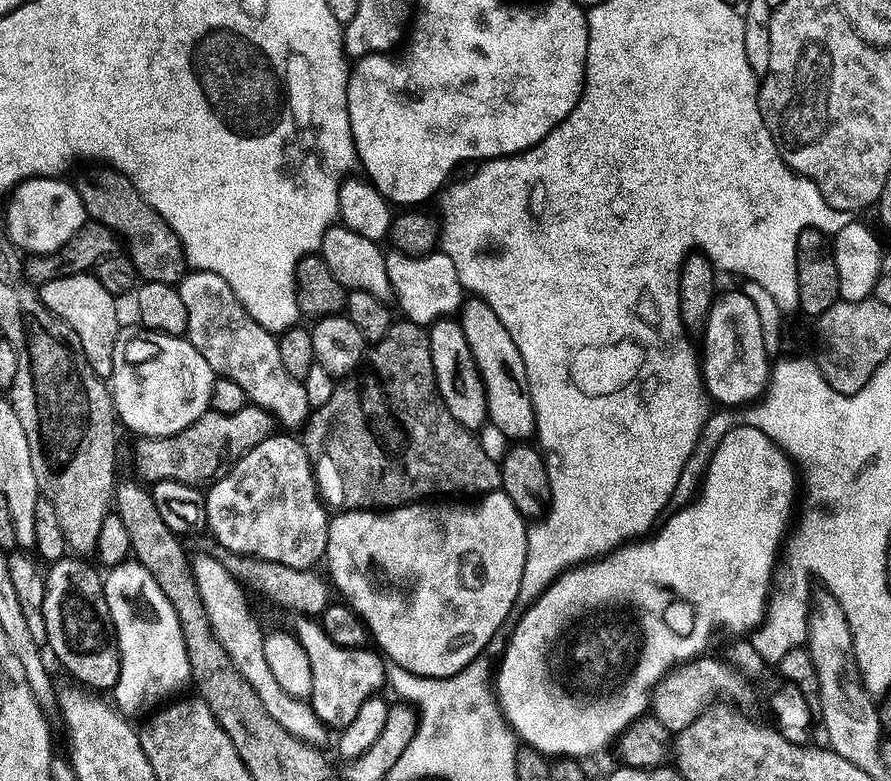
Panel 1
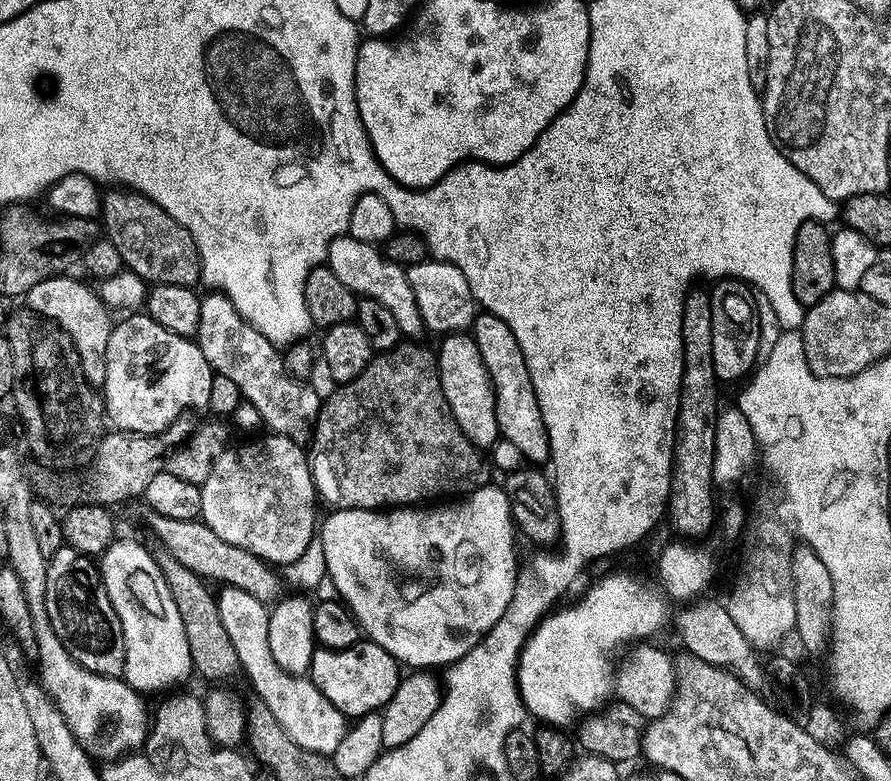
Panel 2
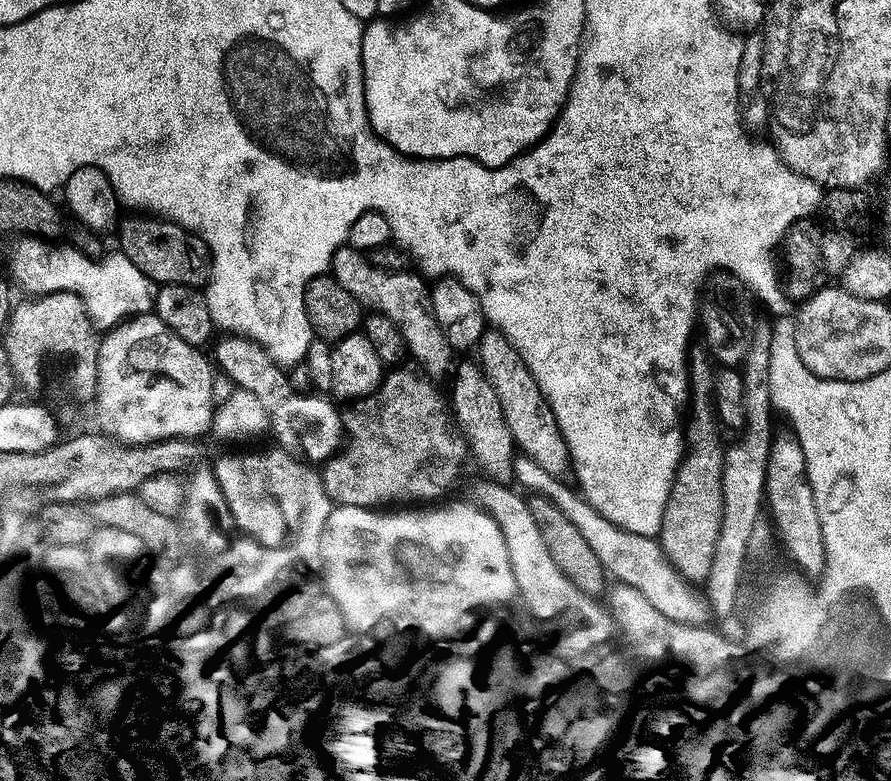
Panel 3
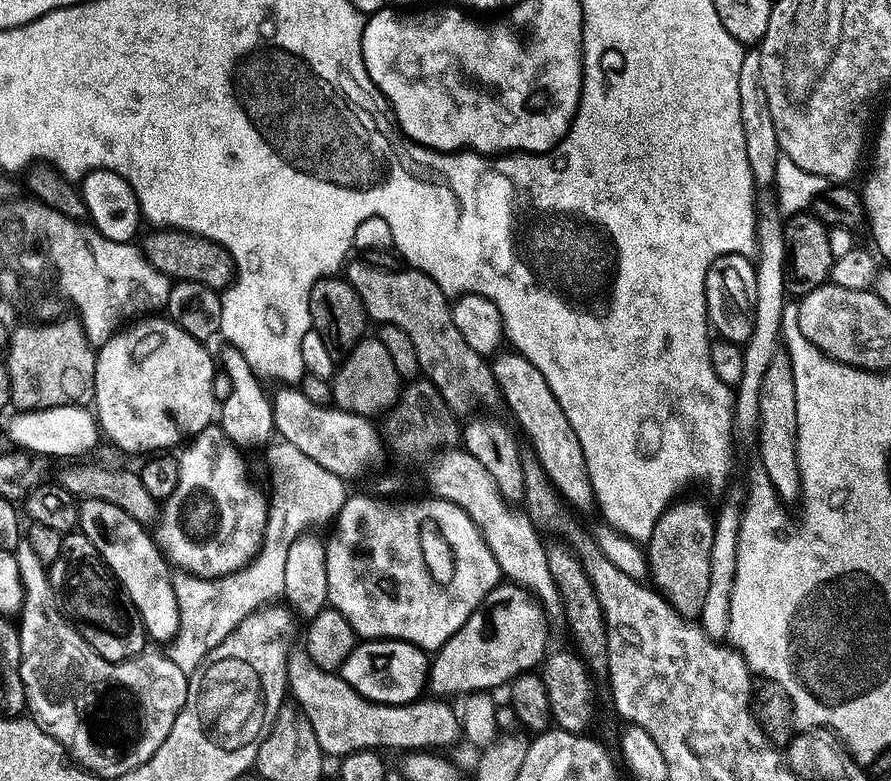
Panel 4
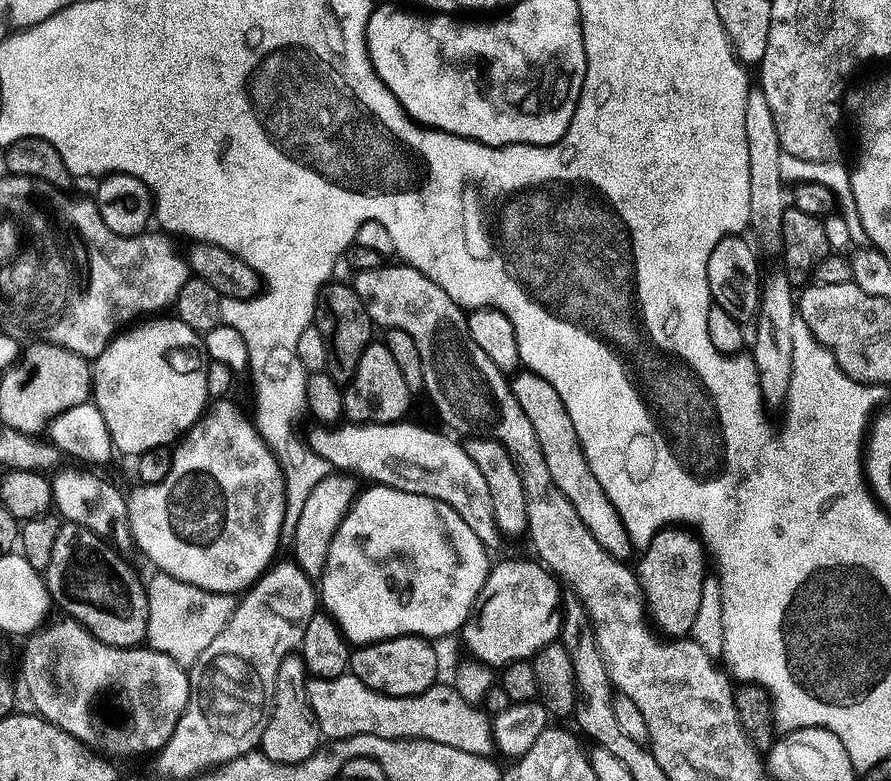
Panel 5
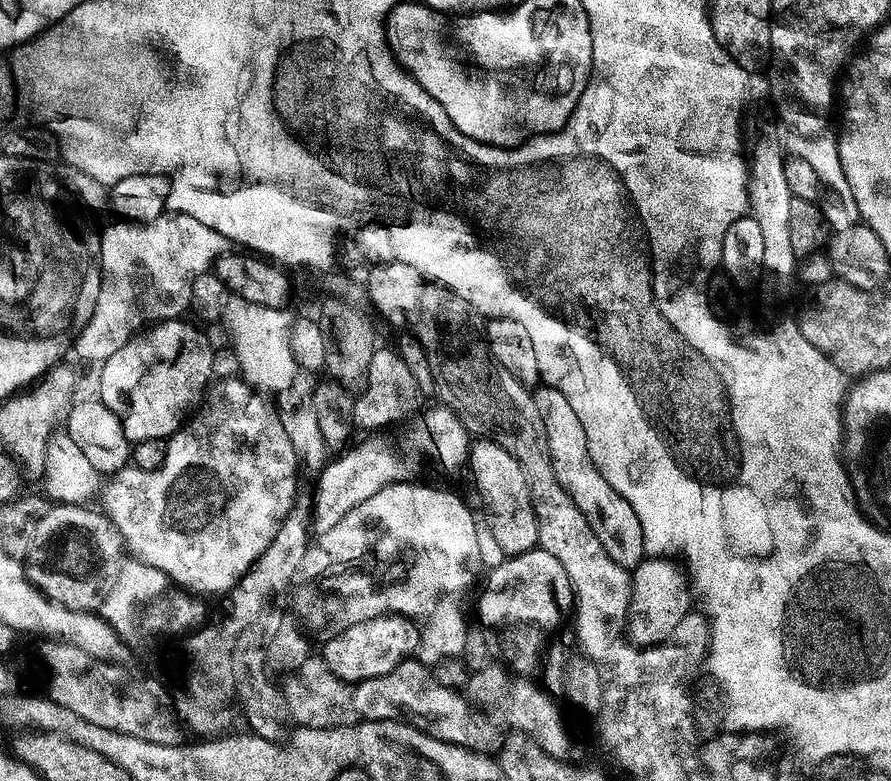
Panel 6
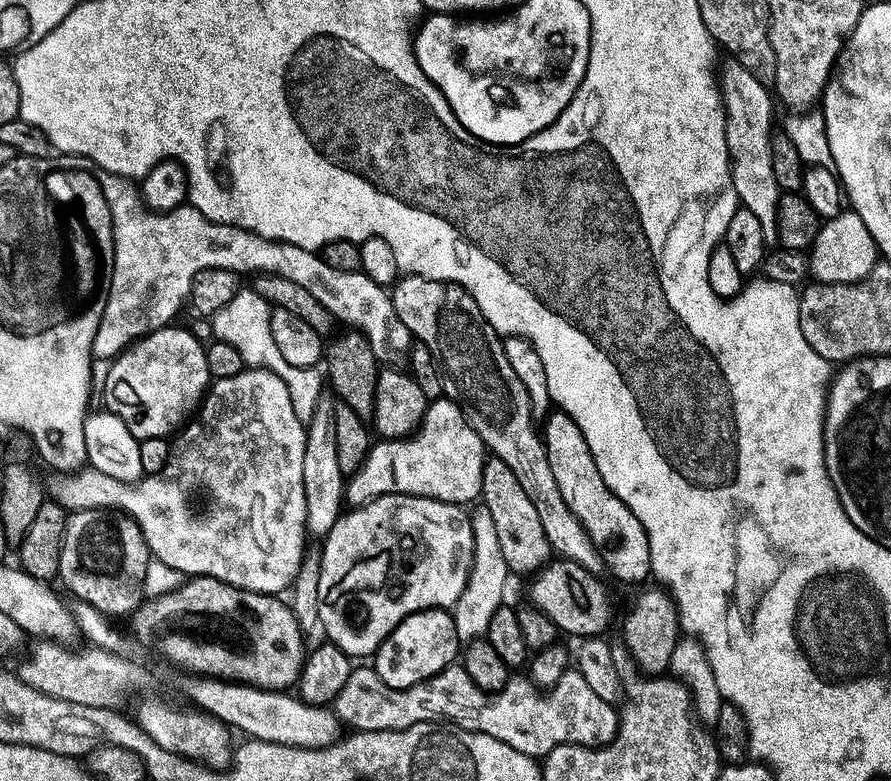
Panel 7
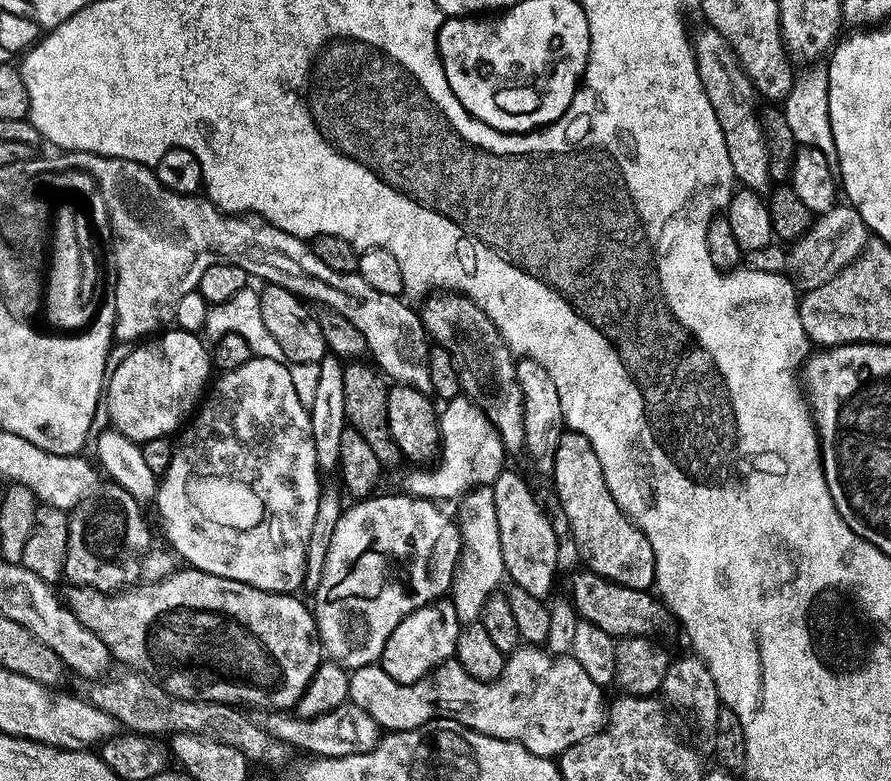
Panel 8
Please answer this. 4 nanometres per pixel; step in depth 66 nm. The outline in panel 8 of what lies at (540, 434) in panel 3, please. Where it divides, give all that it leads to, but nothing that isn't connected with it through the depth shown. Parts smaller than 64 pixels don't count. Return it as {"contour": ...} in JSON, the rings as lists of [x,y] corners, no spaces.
{"contour":[[[565,431],[556,455],[555,480],[556,496],[564,503],[568,528],[576,539],[581,558],[588,563],[585,564],[587,571],[632,590],[647,592],[655,589],[654,546],[650,546],[646,534],[642,534],[642,530],[620,509],[618,502],[614,502],[610,486],[606,486],[602,462],[598,462],[594,446],[590,446],[582,434]]]}

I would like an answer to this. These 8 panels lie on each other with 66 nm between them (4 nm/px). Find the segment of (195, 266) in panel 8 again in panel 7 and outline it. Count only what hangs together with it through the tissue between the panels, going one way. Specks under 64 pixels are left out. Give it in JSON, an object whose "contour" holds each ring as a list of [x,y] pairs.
{"contour":[[[100,172],[98,179],[100,189],[110,206],[112,215],[112,241],[114,242],[114,266],[112,267],[112,285],[108,295],[106,314],[102,318],[102,326],[98,330],[98,338],[94,338],[92,355],[97,361],[115,361],[116,357],[128,351],[137,340],[143,340],[154,332],[160,332],[173,323],[172,320],[191,301],[192,283],[198,274],[211,268],[221,268],[237,274],[252,272],[265,276],[281,276],[290,278],[297,286],[310,290],[326,310],[330,310],[337,321],[348,324],[370,342],[377,360],[384,366],[400,366],[409,359],[414,347],[411,330],[398,316],[389,289],[378,286],[363,272],[339,273],[324,261],[323,255],[307,252],[293,244],[281,244],[259,232],[248,232],[242,228],[231,228],[225,224],[216,224],[206,218],[197,208],[185,206],[173,212],[154,212],[144,203],[141,189],[125,176],[115,176],[109,172]]]}

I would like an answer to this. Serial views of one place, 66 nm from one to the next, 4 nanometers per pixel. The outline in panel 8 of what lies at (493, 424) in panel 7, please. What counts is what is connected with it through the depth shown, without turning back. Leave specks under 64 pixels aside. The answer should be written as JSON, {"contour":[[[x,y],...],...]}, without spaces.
{"contour":[[[432,294],[424,302],[424,310],[422,308],[424,328],[439,347],[444,348],[452,355],[452,361],[456,363],[456,369],[460,375],[463,395],[471,398],[483,411],[488,413],[489,419],[500,431],[502,442],[509,453],[523,453],[525,451],[526,426],[524,425],[524,395],[516,373],[518,360],[508,349],[508,344],[500,336],[500,331],[496,329],[494,322],[490,322],[487,314],[473,300],[463,294]]]}

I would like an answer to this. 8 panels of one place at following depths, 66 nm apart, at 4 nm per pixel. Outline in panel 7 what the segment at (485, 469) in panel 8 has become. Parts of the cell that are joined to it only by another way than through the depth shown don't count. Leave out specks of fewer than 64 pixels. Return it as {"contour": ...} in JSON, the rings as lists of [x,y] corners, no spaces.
{"contour":[[[445,398],[429,403],[424,424],[415,436],[407,440],[384,440],[371,449],[364,464],[347,481],[346,500],[353,509],[364,507],[383,496],[417,496],[427,500],[441,500],[447,504],[469,506],[484,495],[484,465],[490,456],[482,438],[468,423],[465,409],[455,399]]]}

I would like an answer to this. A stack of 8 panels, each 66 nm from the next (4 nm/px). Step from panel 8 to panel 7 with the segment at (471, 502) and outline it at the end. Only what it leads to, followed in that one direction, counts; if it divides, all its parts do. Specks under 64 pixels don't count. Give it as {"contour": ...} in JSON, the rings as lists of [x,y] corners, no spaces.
{"contour":[[[479,507],[477,513],[472,516],[472,529],[475,536],[475,558],[472,563],[471,576],[468,579],[466,590],[462,598],[456,603],[452,610],[455,618],[455,628],[461,643],[470,644],[483,639],[489,630],[490,619],[503,605],[502,590],[504,582],[509,577],[509,571],[505,566],[502,556],[502,546],[499,545],[498,530],[495,529],[494,518],[491,517],[488,508]]]}

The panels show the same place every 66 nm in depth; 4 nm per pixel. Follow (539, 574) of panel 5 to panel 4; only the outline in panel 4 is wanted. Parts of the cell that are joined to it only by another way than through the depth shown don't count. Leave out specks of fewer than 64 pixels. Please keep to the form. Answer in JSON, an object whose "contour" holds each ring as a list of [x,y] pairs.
{"contour":[[[511,582],[501,583],[500,587],[488,595],[486,602],[466,622],[462,630],[446,646],[435,653],[430,664],[430,692],[436,698],[452,698],[448,696],[467,697],[473,692],[490,692],[494,688],[511,685],[513,680],[531,672],[537,666],[536,655],[539,652],[547,653],[548,648],[548,623],[549,617],[545,609],[541,608],[536,597],[527,588]]]}

